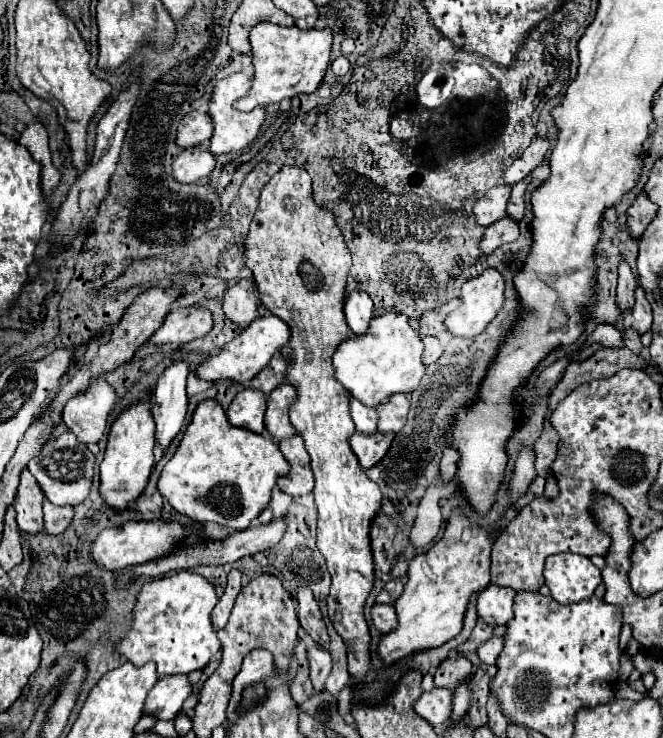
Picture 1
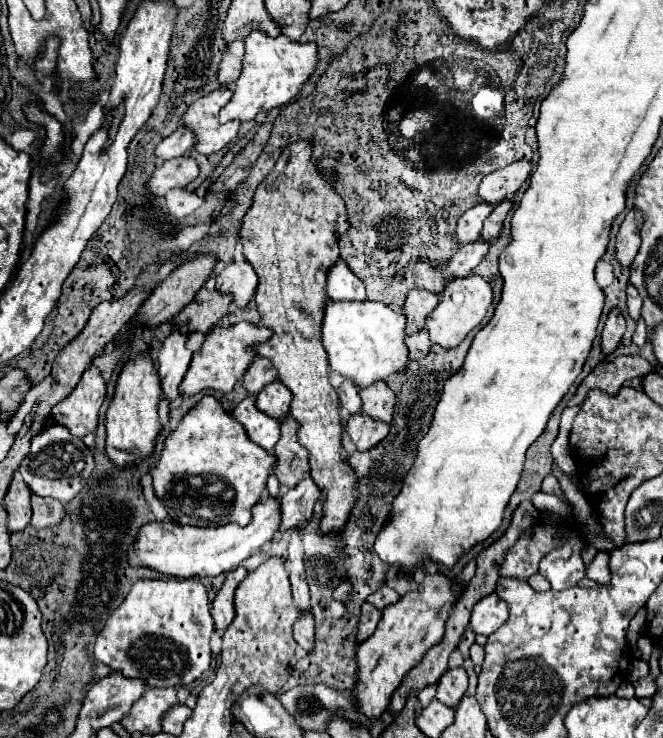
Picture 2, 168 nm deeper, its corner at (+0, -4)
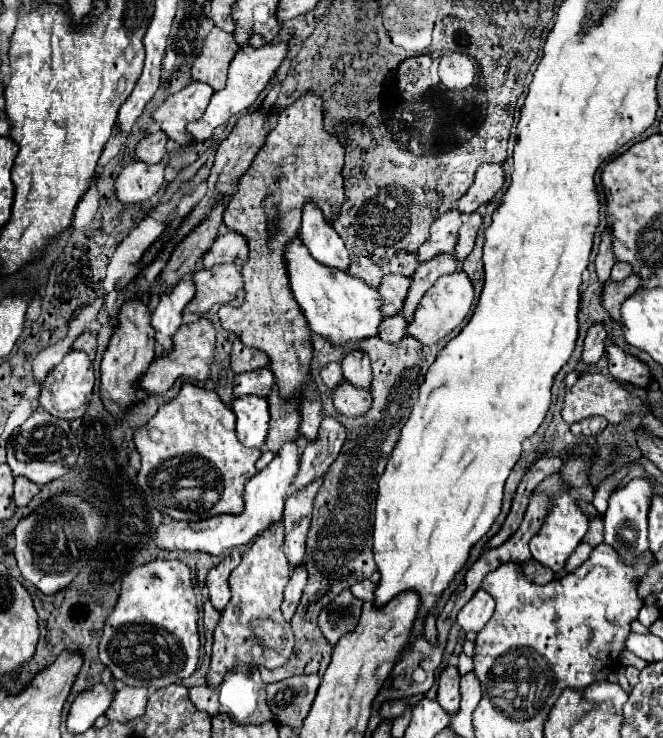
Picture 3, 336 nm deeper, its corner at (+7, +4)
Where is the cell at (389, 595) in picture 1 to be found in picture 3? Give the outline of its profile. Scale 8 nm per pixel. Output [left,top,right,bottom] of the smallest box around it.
[351,580,377,602]

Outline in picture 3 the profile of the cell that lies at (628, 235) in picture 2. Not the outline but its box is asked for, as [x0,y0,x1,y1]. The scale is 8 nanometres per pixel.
[595,228,615,284]

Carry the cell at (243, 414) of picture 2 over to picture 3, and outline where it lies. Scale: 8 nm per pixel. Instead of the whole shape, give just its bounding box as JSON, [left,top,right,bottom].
[231,396,269,448]

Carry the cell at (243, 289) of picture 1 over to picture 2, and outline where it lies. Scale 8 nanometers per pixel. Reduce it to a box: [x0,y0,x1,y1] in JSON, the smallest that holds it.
[216,260,258,308]

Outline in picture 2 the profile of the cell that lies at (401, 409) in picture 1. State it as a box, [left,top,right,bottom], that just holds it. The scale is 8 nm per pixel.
[358,382,396,422]

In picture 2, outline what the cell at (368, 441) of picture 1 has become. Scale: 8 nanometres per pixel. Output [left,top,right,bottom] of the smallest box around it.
[346,414,388,450]

